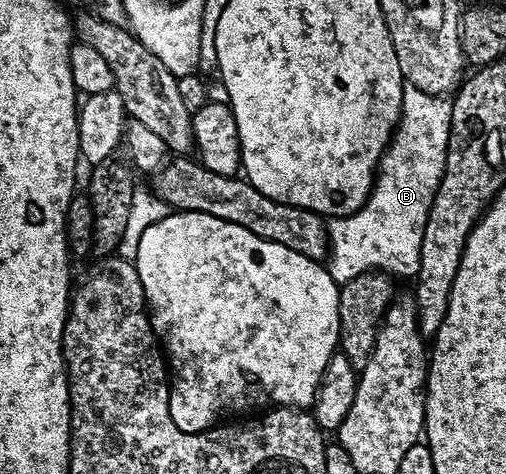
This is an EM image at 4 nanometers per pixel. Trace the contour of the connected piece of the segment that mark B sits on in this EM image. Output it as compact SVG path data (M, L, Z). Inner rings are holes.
M405 85L402 92L400 121L396 123L388 149L380 157L380 164L368 201L362 204L362 208L358 208L358 212L347 214L345 218L331 219L327 223L329 252L326 269L336 283L343 284L354 280L354 276L373 272L383 272L389 276L401 274L408 280L415 279L420 270L422 232L426 228L426 220L430 216L430 208L438 192L438 184L444 175L451 119L452 104L447 97L427 94L418 88Z

